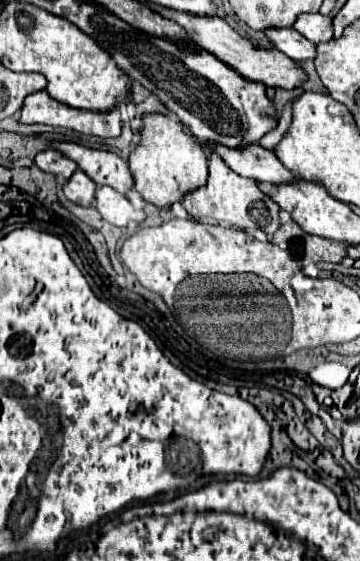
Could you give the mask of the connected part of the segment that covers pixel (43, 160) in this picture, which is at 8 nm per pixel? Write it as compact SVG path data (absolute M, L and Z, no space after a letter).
M45 150L45 152L39 152L37 158L35 158L35 164L43 170L43 172L49 172L49 174L55 174L55 176L63 176L63 178L71 178L73 172L77 170L77 164L73 160L69 160L67 156L63 156L59 150Z

